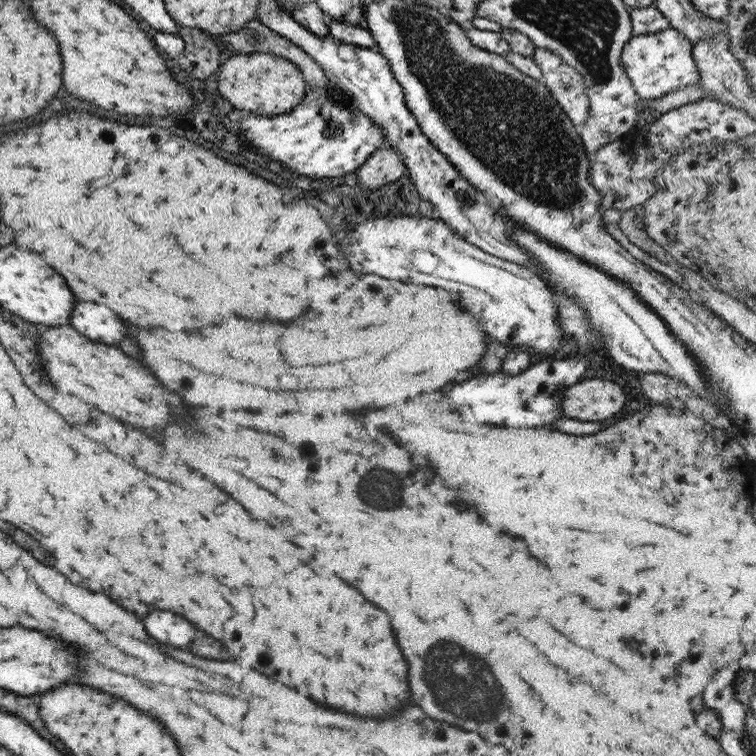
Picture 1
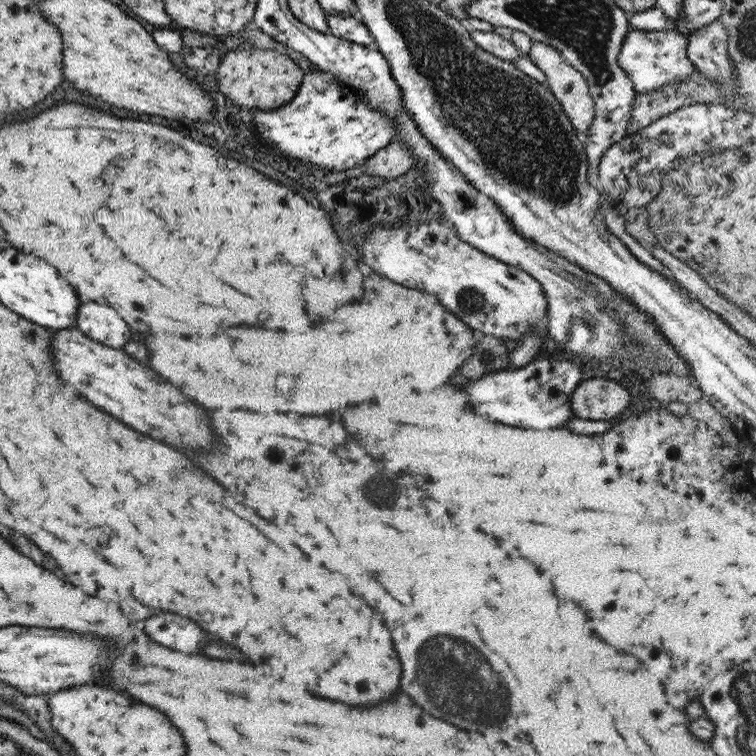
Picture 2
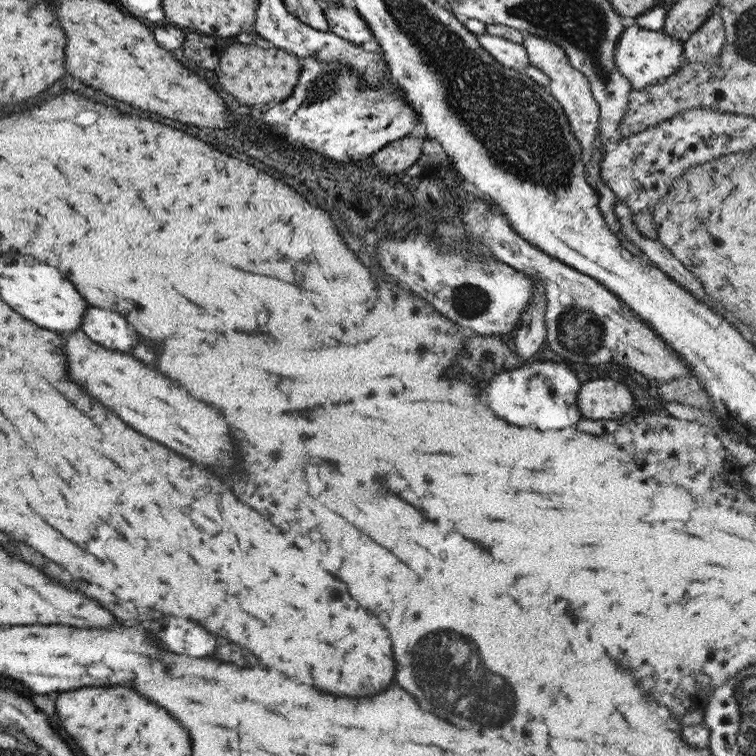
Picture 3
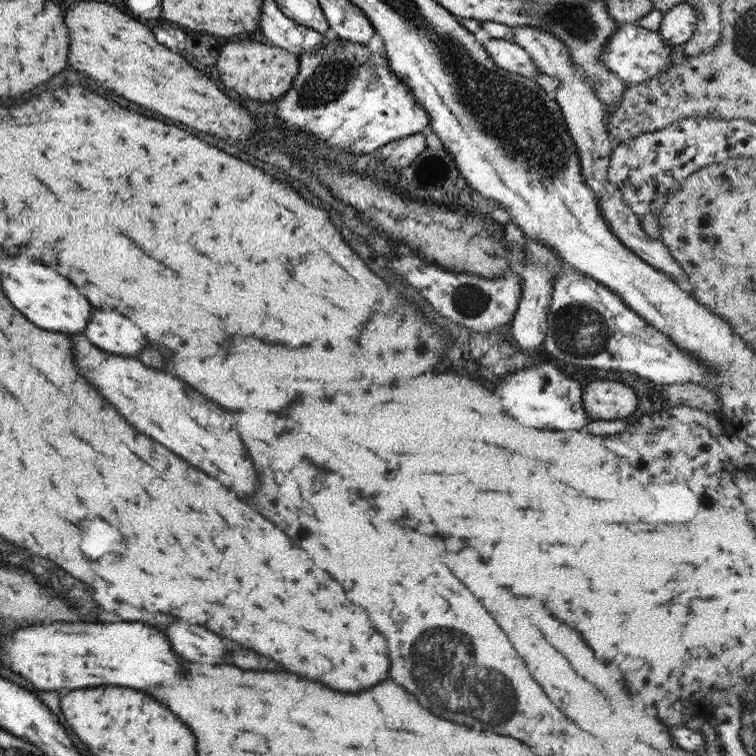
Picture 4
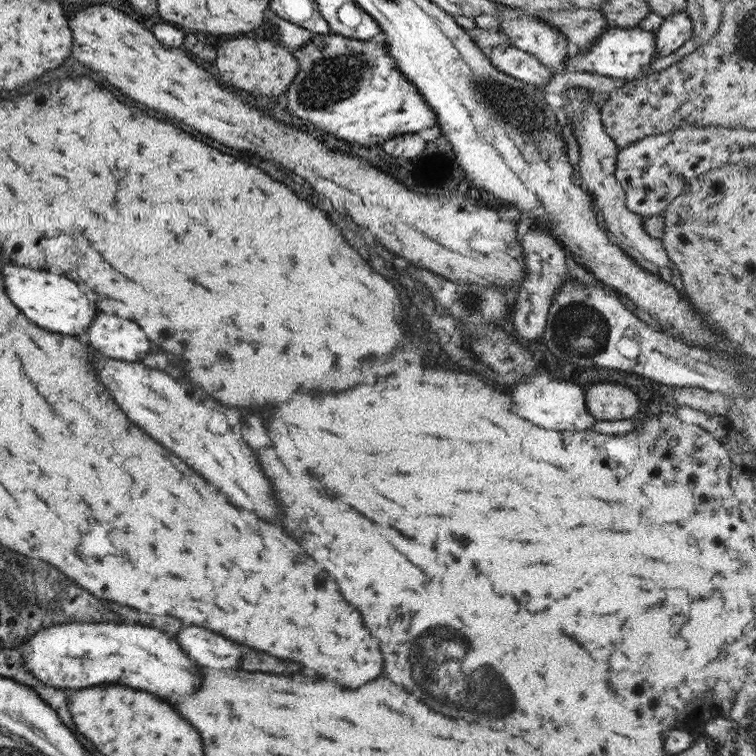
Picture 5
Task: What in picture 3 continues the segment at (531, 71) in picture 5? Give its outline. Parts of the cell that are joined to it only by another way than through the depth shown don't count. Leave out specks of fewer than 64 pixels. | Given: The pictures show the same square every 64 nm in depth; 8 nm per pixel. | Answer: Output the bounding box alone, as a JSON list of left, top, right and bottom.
[476,33,529,71]

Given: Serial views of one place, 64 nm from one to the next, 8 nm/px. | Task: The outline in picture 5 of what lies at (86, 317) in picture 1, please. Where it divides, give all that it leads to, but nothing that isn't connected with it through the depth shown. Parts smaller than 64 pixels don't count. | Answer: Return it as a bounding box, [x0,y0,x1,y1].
[87,312,149,362]

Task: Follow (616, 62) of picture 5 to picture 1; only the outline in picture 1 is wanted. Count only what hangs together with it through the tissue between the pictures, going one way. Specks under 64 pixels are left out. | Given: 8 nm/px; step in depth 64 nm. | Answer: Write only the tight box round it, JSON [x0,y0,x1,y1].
[619,29,700,100]

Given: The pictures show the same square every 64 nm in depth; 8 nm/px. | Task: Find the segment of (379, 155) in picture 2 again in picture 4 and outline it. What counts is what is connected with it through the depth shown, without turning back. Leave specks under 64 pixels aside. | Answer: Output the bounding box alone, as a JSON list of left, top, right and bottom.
[376,132,424,170]

